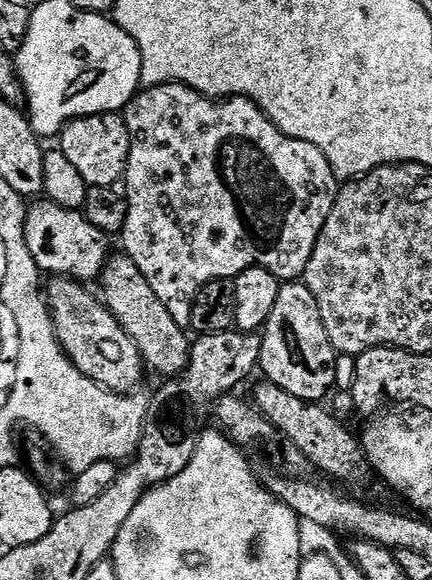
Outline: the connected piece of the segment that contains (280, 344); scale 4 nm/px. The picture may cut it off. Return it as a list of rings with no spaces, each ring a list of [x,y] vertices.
[[[287,280],[280,285],[277,301],[273,303],[273,312],[269,312],[269,320],[261,331],[263,343],[258,369],[263,370],[262,377],[277,388],[285,388],[289,396],[297,396],[306,402],[322,403],[323,397],[335,386],[335,358],[337,352],[325,332],[325,324],[321,320],[321,308],[317,308],[317,300],[313,300],[313,292],[302,280]]]

